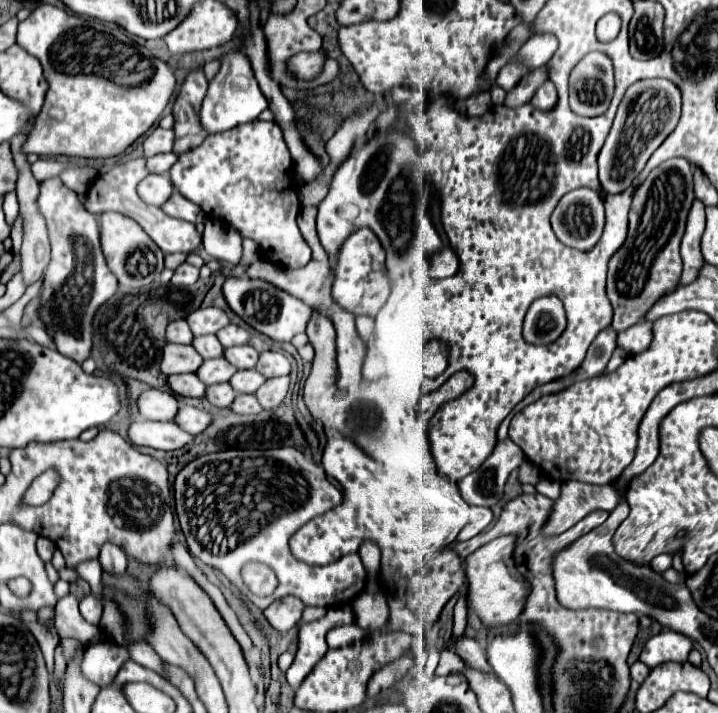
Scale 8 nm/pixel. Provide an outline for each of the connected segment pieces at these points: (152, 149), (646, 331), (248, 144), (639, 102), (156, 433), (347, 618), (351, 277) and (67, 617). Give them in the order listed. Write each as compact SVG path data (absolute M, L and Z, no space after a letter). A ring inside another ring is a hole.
M154 129L148 139L144 141L144 155L152 157L158 153L168 153L174 147L174 131L166 131L166 129Z
M642 321L622 333L622 347L628 351L628 355L642 353L646 347L650 347L650 343L652 343L652 323L650 321Z
M252 121L210 135L200 147L178 157L170 177L174 187L208 217L216 217L242 237L254 239L260 249L270 249L274 263L300 269L312 259L312 251L296 225L300 201L292 181L290 153L274 121Z
M642 79L628 87L598 155L598 179L606 195L626 191L644 169L650 155L660 147L660 123L672 123L672 107L680 107L680 91L668 79Z
M134 421L130 425L128 435L134 445L144 445L162 451L182 449L194 441L194 435L188 435L184 429L176 427L174 421Z
M350 607L344 609L328 609L328 613L312 623L304 623L298 633L298 651L296 659L286 671L286 679L292 689L298 689L306 675L314 669L314 665L324 657L328 651L326 633L336 625L354 623L354 615Z
M362 227L356 229L342 245L336 263L336 279L332 285L332 299L344 311L352 315L368 315L374 317L376 311L384 305L388 295L388 277L384 267L384 249L372 229Z
M68 593L56 604L54 626L56 630L61 631L61 638L80 639L84 645L102 641L100 627L94 627L82 619L74 593Z

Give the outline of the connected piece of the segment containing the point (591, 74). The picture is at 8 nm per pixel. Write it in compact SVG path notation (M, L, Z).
M588 53L570 73L570 109L582 117L602 115L614 93L612 63L604 53Z

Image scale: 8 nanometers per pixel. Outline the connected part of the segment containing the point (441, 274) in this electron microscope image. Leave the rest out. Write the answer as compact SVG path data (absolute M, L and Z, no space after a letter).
M444 247L442 251L438 251L434 257L432 257L432 263L430 263L430 277L434 279L444 279L444 277L453 276L458 271L458 259L456 259L456 253L448 247Z

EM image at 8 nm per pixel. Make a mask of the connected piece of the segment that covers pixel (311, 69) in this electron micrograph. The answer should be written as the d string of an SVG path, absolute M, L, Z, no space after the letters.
M322 48L318 53L310 53L310 55L294 55L290 59L290 67L304 79L312 79L320 67L323 67L325 59L328 57L326 51Z

